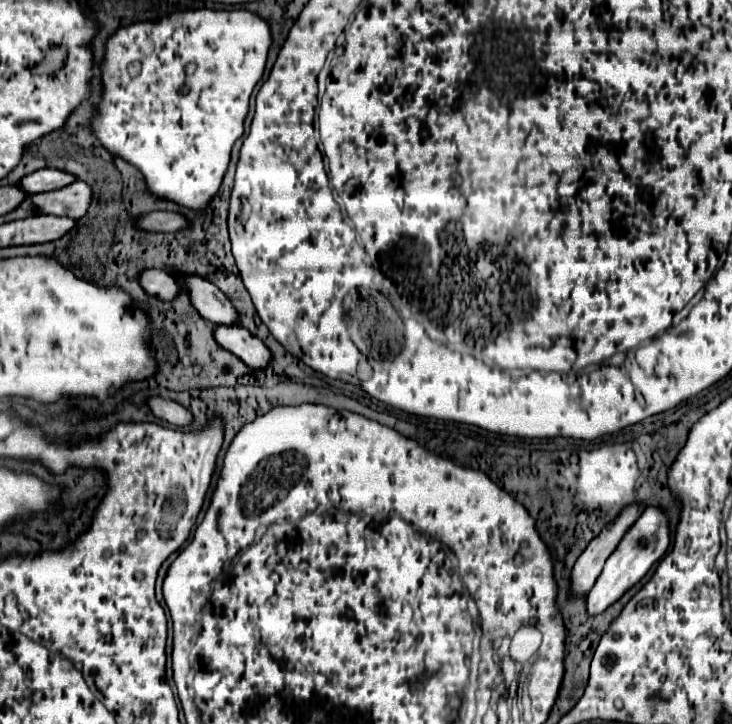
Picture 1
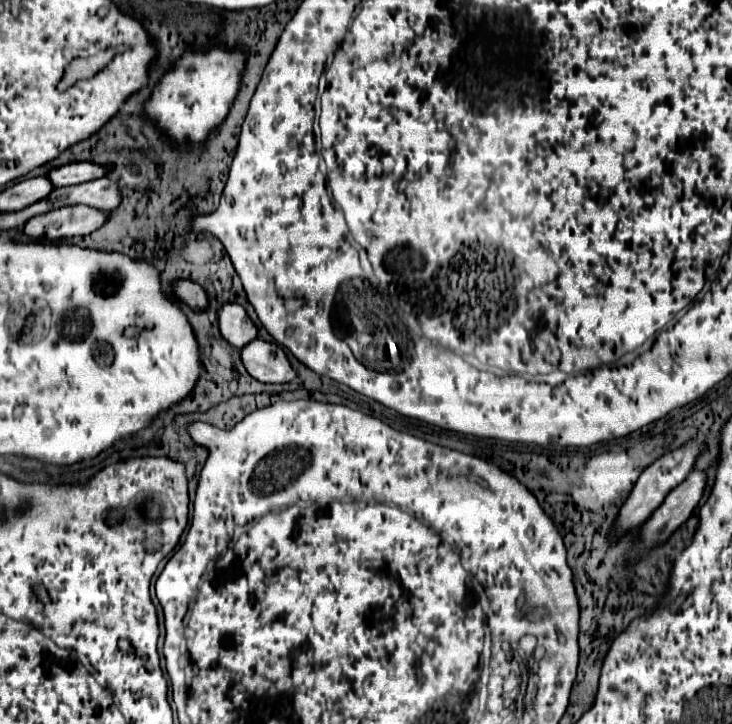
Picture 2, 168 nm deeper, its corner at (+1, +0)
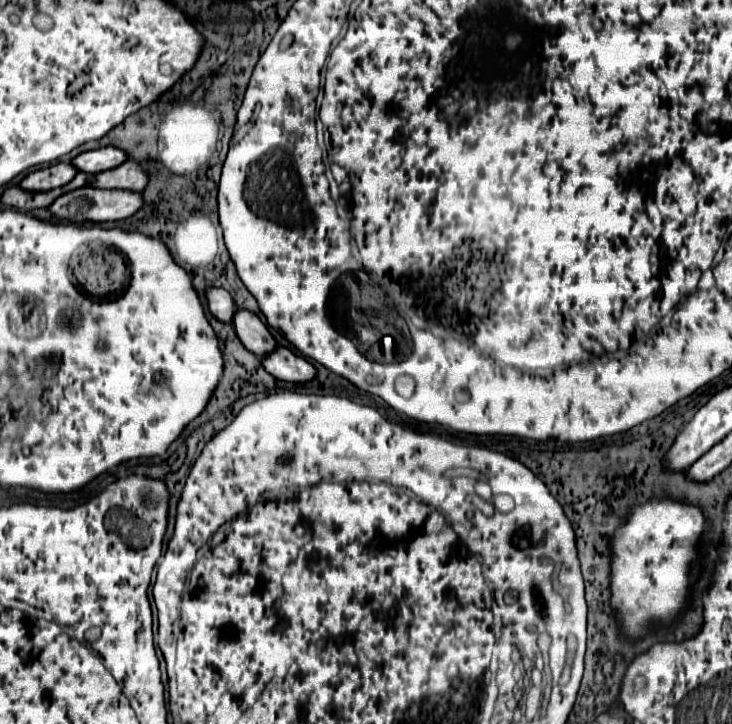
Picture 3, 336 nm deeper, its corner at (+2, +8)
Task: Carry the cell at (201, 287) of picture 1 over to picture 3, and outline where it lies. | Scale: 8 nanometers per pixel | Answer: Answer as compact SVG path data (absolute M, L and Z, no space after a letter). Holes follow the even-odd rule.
M248 310L236 312L234 328L236 328L238 338L246 346L246 350L250 350L252 354L256 354L260 358L266 354L272 354L278 348L274 336L268 332L266 324L256 314L252 314Z

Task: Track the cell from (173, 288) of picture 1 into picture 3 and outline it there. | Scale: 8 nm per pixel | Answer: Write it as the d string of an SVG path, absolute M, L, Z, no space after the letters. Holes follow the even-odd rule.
M210 288L206 292L206 300L208 300L208 308L214 318L218 318L220 322L226 322L226 324L232 322L236 306L234 306L232 296L224 288Z

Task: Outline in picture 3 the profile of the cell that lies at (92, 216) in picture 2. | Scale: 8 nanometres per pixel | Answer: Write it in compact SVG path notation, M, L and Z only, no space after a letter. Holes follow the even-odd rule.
M84 186L56 198L50 210L58 218L72 222L114 222L134 216L142 208L142 202L142 192Z

